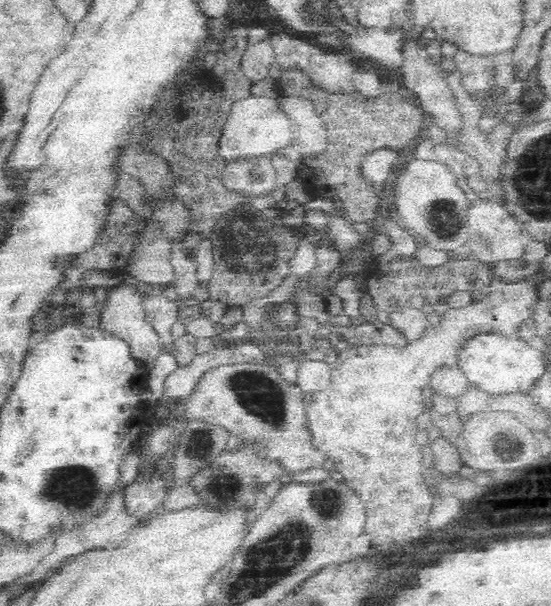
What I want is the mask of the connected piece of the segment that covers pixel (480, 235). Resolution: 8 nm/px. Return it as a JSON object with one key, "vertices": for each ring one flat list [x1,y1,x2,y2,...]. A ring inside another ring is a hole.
{"vertices":[[478,199,468,207,468,227,470,227,470,249,477,260,491,266,499,261,522,257,527,252,528,240,520,229,520,224,496,199],[478,243,478,247,476,247]]}

